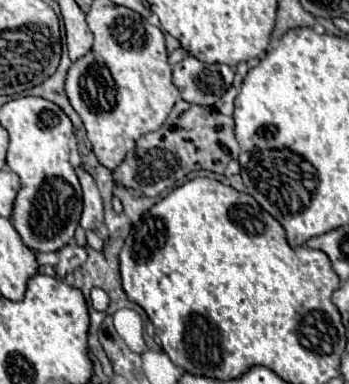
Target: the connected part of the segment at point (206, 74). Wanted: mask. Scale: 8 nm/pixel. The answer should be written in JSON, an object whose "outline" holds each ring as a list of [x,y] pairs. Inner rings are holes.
{"outline":[[[191,55],[185,57],[181,63],[177,63],[173,67],[173,83],[175,83],[175,87],[181,91],[181,97],[187,103],[193,103],[193,105],[209,105],[209,107],[215,105],[223,97],[223,93],[231,87],[233,77],[235,77],[235,73],[233,73],[233,69],[229,65],[201,63]]]}

